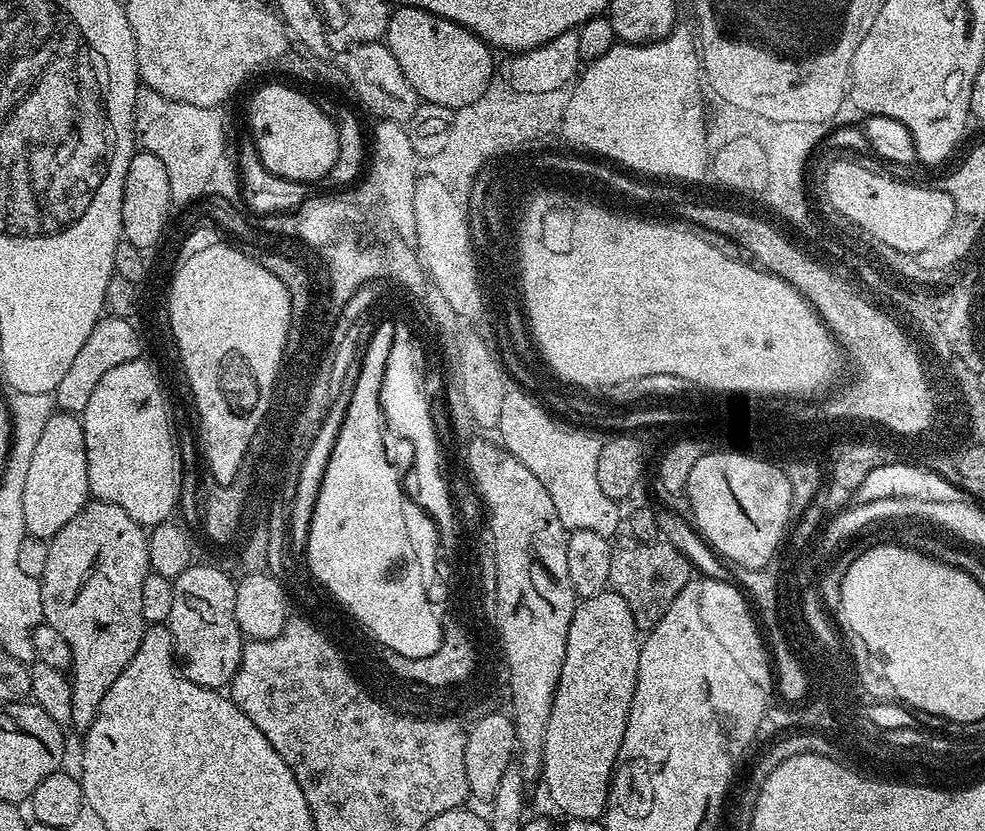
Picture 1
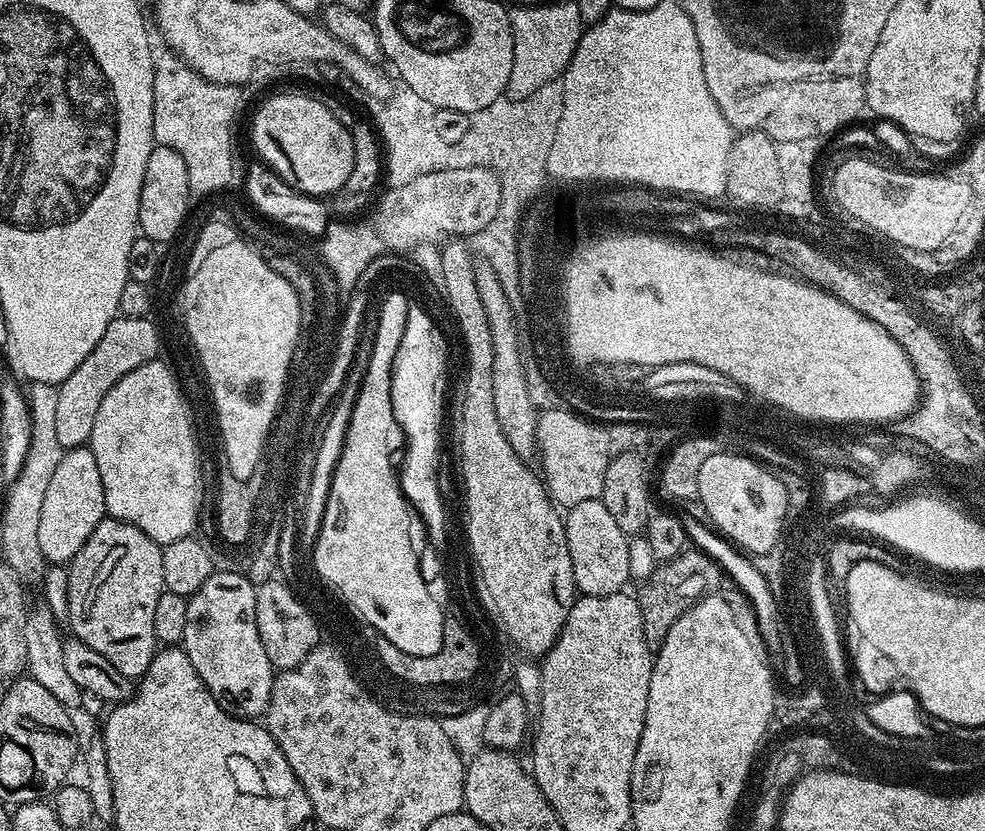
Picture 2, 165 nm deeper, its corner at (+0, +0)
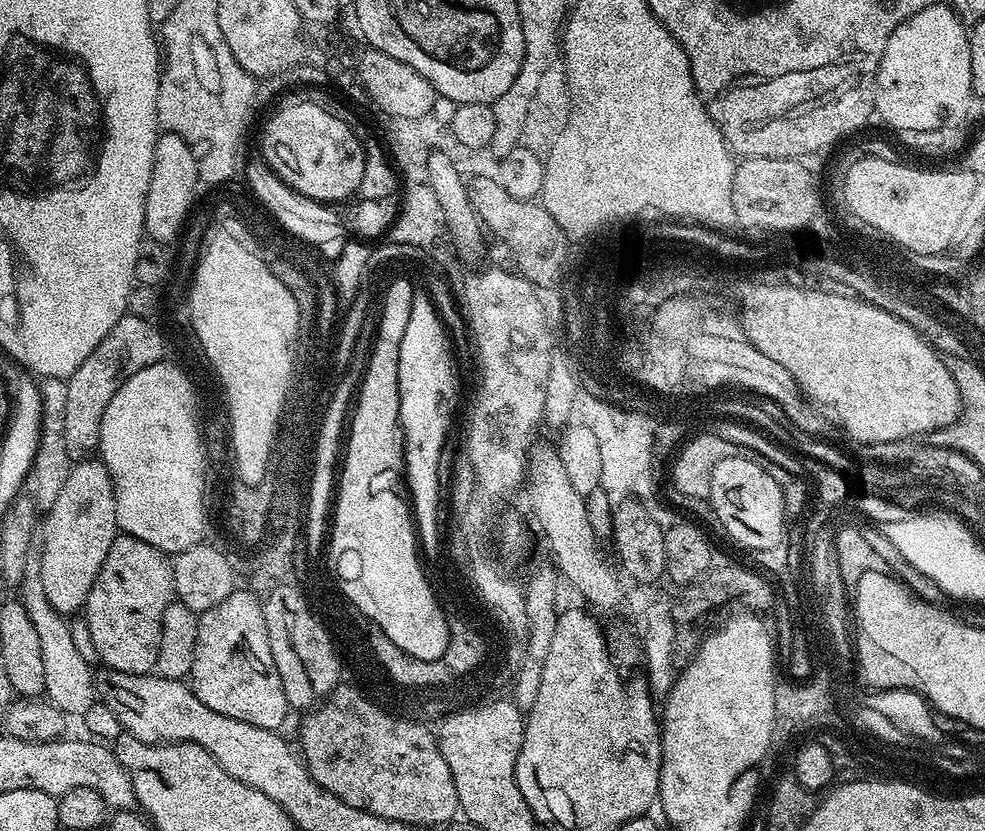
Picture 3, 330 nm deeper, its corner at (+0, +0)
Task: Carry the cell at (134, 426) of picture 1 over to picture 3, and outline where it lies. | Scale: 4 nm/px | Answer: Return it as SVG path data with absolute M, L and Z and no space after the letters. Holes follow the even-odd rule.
M146 366L138 370L110 398L110 406L106 406L106 414L102 414L102 430L100 431L100 446L98 449L99 459L103 460L106 470L112 479L114 486L114 506L116 507L116 527L123 535L142 538L142 542L150 542L158 550L175 554L194 546L200 539L201 529L201 452L200 444L197 444L196 424L193 424L193 401L189 393L188 384L185 378L177 372L176 368Z

